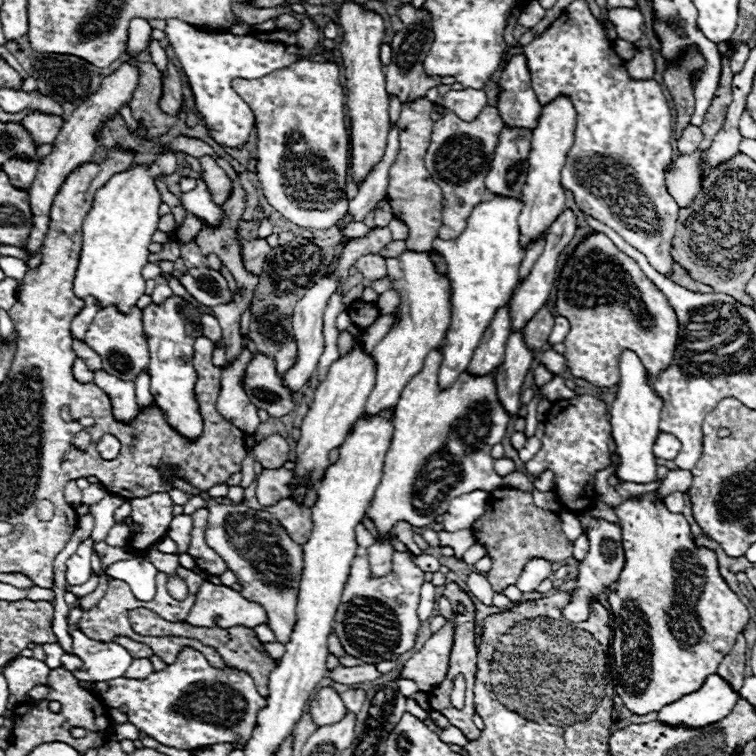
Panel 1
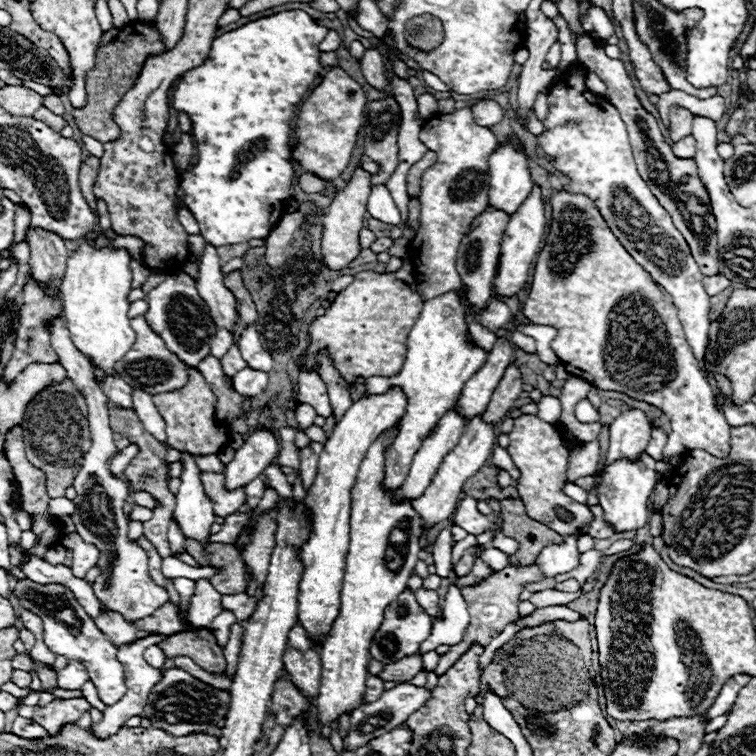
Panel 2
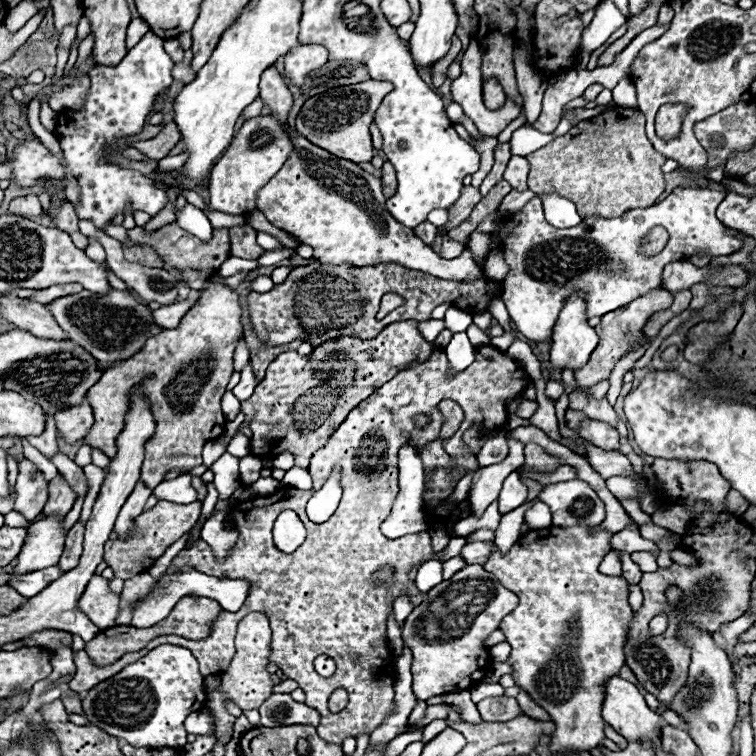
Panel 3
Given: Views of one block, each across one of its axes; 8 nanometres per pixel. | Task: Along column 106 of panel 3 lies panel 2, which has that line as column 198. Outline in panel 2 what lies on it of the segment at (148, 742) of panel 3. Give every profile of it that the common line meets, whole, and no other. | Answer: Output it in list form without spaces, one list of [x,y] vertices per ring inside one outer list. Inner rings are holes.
[[[174,666],[162,670],[160,682],[152,688],[152,726],[166,730],[172,736],[188,736],[194,732],[210,732],[218,722],[228,716],[230,692],[212,688],[210,684],[200,682],[186,670]]]

